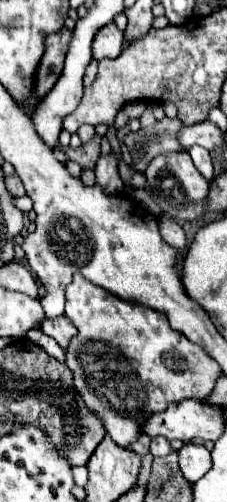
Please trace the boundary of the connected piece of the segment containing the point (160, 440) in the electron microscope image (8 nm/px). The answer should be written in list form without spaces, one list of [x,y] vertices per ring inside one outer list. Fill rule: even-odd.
[[[156,436],[156,438],[152,438],[152,442],[150,442],[150,452],[152,452],[152,456],[164,456],[164,454],[168,454],[168,452],[172,452],[174,448],[170,446],[170,442],[168,442],[168,438],[164,438],[164,436]]]

